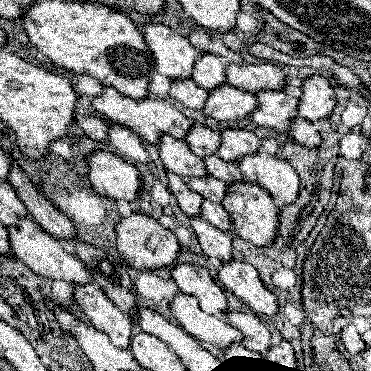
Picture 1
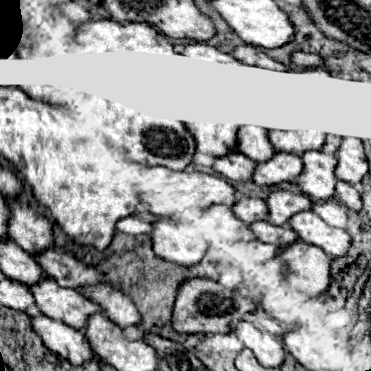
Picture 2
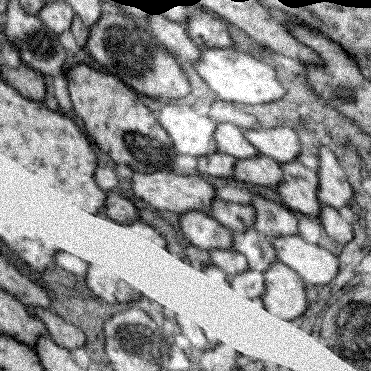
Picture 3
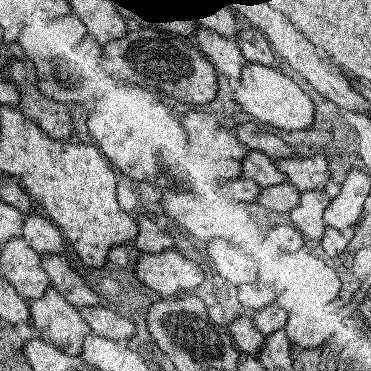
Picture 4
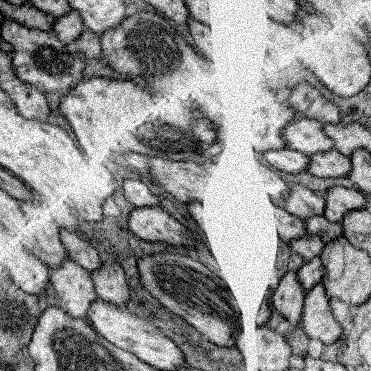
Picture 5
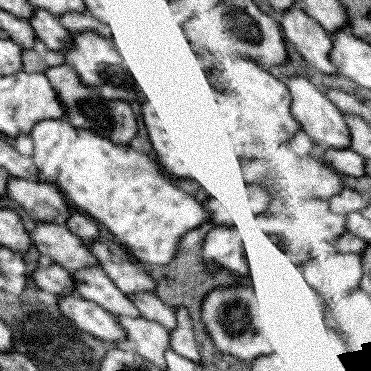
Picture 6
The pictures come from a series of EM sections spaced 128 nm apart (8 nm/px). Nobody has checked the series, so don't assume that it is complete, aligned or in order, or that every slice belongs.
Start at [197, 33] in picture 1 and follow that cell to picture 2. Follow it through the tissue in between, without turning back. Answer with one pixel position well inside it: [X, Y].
[252, 56]

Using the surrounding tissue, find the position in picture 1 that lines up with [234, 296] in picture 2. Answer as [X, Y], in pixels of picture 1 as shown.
[186, 239]

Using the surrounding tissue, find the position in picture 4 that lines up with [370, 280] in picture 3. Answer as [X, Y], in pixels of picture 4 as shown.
[360, 287]

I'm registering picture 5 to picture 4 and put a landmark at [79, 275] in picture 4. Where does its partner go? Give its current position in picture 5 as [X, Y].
[71, 222]

